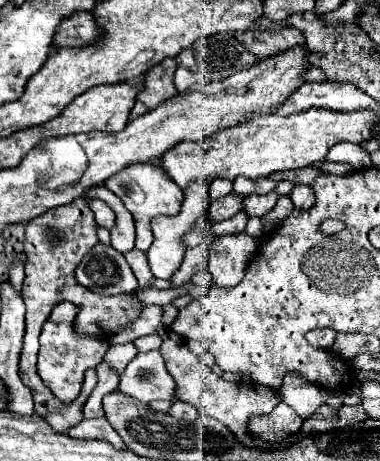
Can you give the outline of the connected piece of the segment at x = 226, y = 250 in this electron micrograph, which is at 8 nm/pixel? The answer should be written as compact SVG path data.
M232 233L216 237L210 243L210 273L214 285L234 287L242 281L248 261L258 251L258 241L248 233Z

